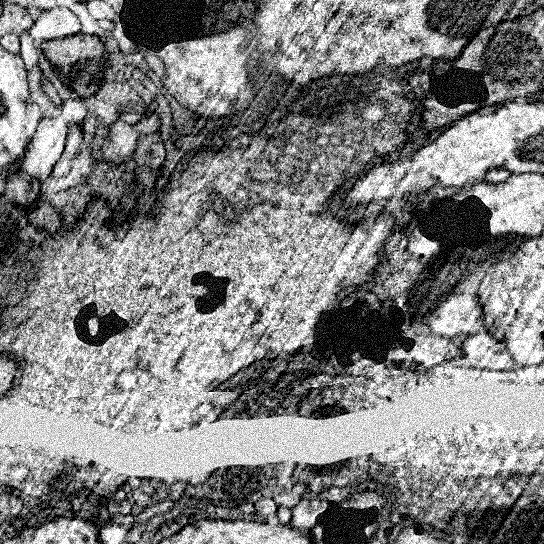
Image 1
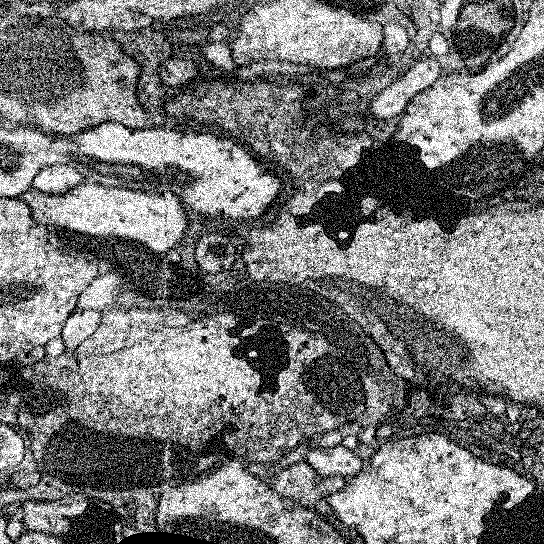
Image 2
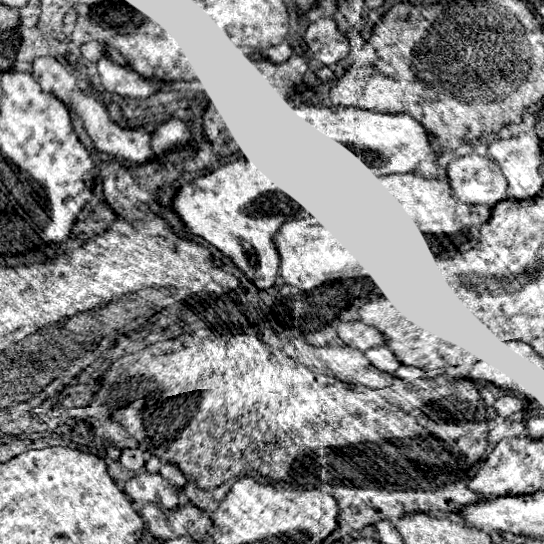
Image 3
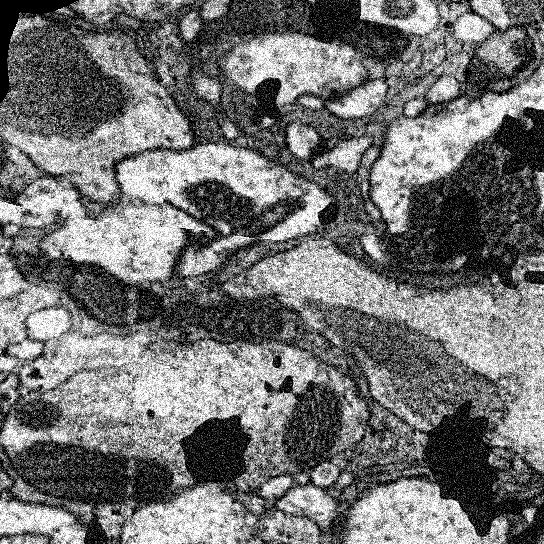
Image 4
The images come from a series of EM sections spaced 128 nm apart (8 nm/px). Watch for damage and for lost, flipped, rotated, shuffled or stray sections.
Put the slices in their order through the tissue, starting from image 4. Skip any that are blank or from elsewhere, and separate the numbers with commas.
4, 3, 2, 1

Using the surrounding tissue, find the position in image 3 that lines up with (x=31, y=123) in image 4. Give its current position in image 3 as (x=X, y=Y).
(x=493, y=99)

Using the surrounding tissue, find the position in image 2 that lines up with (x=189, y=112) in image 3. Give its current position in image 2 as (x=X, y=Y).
(x=294, y=96)

